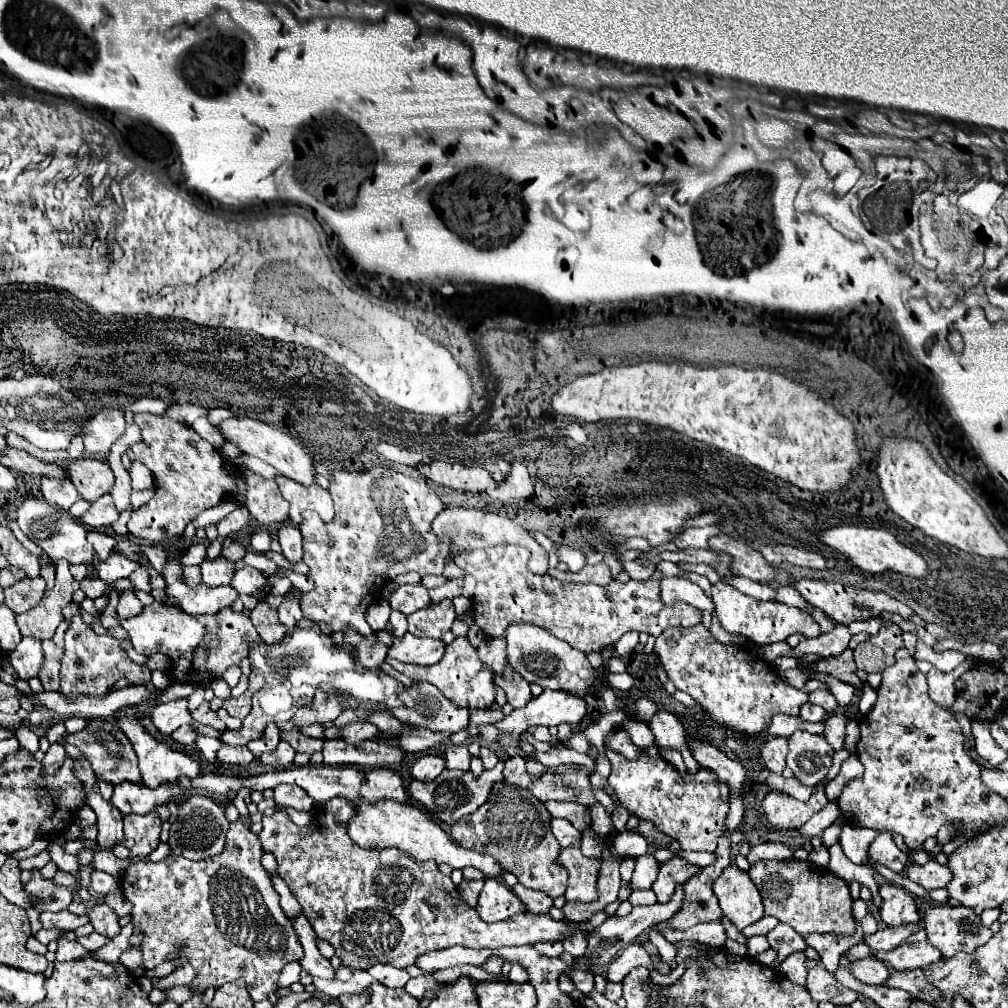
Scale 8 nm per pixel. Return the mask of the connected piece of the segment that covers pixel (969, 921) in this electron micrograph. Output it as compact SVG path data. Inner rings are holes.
M964 906L928 908L924 914L924 930L928 942L942 952L944 960L962 952L972 954L992 938L990 928L980 926L980 916Z

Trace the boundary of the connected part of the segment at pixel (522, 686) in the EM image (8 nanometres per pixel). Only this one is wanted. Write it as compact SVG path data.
M504 668L502 674L494 672L494 682L506 692L506 698L512 704L512 708L520 708L532 698L530 682L526 678L520 678L514 668Z

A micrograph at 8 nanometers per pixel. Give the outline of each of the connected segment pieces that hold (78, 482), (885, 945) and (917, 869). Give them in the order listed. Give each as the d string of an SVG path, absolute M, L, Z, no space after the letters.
M80 458L68 464L68 474L80 492L80 496L88 502L94 502L102 494L110 492L114 484L114 474L108 462L98 458Z
M922 920L920 922L914 922L914 924L900 924L896 928L882 928L878 932L874 932L872 936L866 936L864 940L872 946L872 952L876 950L892 950L896 948L898 944L906 942L912 934L916 934L918 930L922 928Z
M930 860L928 864L910 864L908 866L908 878L926 890L932 888L946 888L946 884L952 880L952 870L946 864L938 864L936 860Z

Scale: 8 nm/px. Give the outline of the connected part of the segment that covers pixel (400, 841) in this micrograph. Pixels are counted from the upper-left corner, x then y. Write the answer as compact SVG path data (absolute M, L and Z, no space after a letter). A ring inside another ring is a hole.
M360 800L356 804L356 808L358 808L358 816L354 816L348 822L348 834L356 844L360 844L364 848L390 848L390 846L394 846L394 848L408 852L412 858L416 858L420 862L434 860L436 864L448 864L448 866L460 868L460 870L466 866L474 866L474 868L482 870L484 876L488 876L488 878L496 878L500 882L504 880L506 870L492 856L460 848L440 828L440 824L430 820L420 808L416 808L412 804L400 804L396 800L384 800L380 804L364 804Z

